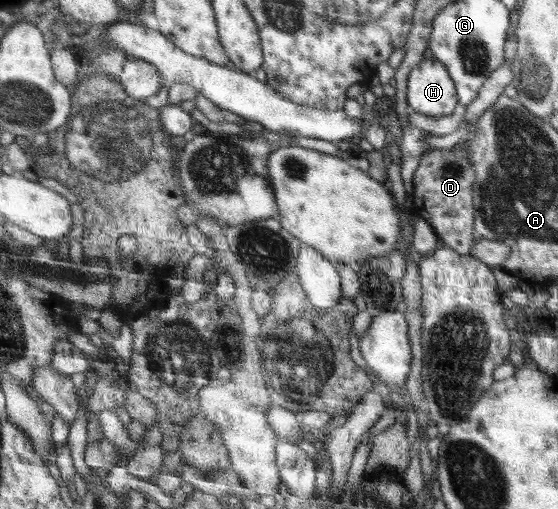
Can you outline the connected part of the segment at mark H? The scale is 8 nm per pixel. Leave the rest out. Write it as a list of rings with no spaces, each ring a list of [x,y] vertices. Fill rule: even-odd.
[[[422,59],[408,76],[407,100],[416,113],[430,117],[451,115],[457,106],[455,85],[439,59]]]

